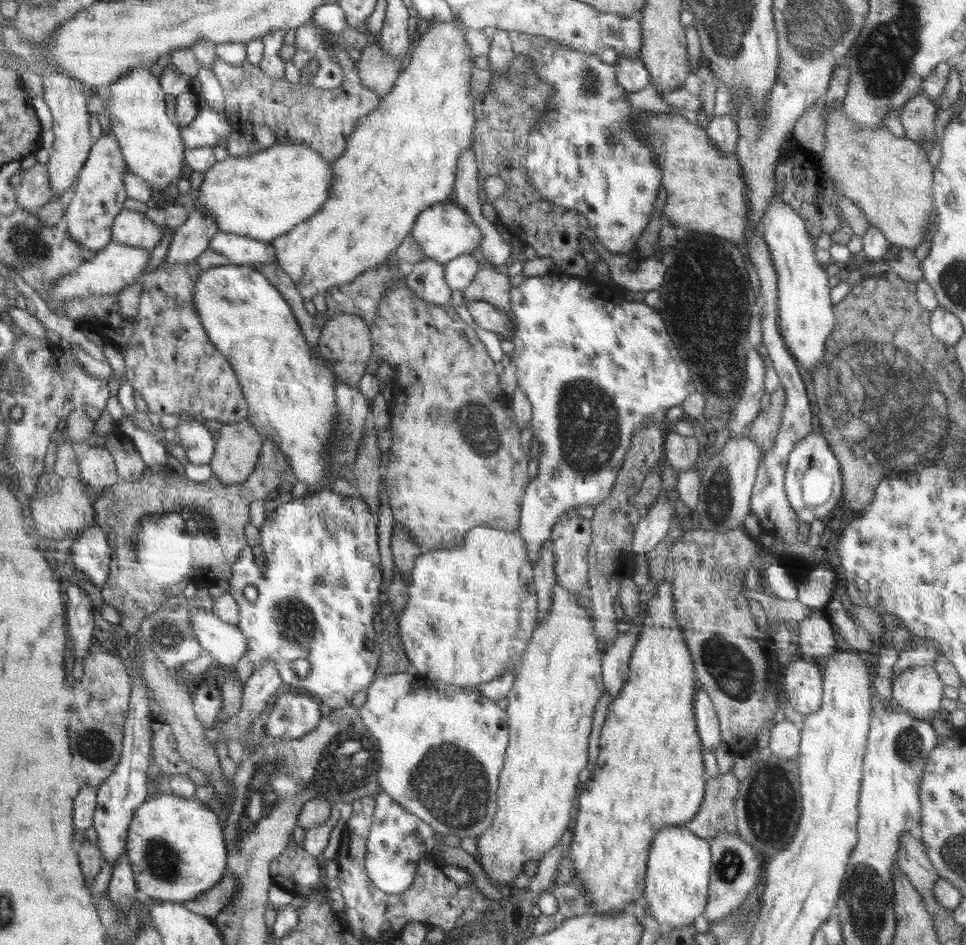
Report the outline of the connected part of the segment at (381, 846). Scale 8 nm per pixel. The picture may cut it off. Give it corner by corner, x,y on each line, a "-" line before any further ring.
380,792
374,798
376,808
373,810
373,820
367,842
365,867
374,886
388,894
404,893
417,878
416,871
420,860
432,856
434,845
438,842
434,838
436,832
429,823
406,810
401,803
390,798
389,794

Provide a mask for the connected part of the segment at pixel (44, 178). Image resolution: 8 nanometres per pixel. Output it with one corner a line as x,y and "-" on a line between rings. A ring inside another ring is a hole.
37,163
32,168
21,171
21,175
17,202
22,208
37,213
41,206
54,198
48,169
44,164

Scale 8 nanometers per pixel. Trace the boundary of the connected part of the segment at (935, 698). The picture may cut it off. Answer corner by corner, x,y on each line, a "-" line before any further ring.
909,667
891,684
898,709
922,720
938,716
944,684
934,667

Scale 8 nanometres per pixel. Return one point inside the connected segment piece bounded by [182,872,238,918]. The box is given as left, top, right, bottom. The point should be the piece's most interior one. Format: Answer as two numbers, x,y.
209,904

